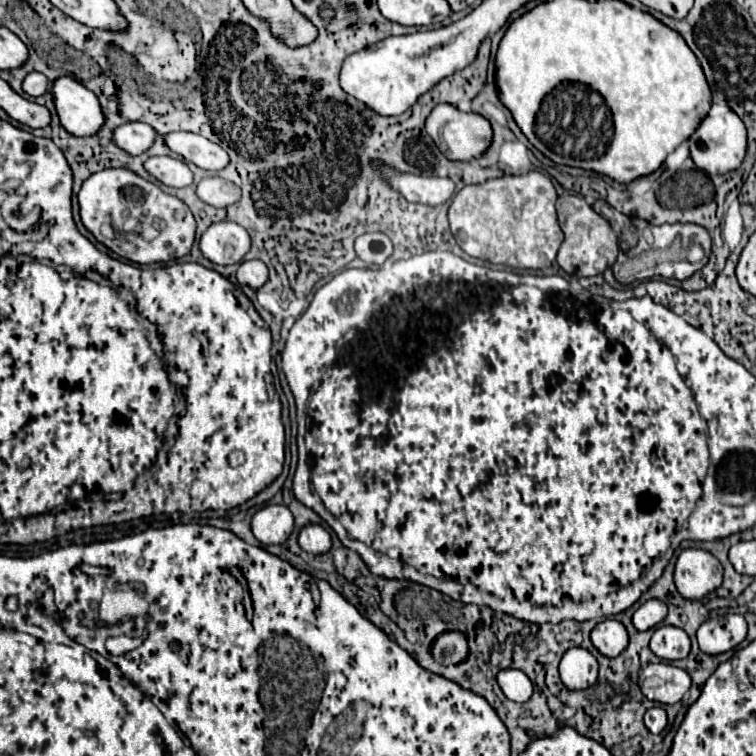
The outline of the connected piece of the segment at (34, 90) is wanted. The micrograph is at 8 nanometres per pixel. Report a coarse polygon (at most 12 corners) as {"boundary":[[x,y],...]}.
{"boundary":[[41,73],[23,79],[23,91],[39,97],[47,91],[49,79]]}

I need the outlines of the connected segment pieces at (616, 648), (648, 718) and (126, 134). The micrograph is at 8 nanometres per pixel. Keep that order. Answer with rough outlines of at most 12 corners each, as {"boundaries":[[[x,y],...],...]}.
{"boundaries":[[[615,619],[597,623],[591,641],[601,655],[617,657],[629,643]],[[653,707],[645,713],[645,725],[653,735],[667,727],[663,707]],[[125,123],[113,131],[115,145],[141,155],[157,133],[145,123]]]}

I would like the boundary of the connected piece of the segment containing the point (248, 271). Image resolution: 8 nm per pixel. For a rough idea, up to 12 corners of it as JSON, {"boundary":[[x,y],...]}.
{"boundary":[[259,259],[243,261],[237,281],[259,289],[267,283],[267,265]]}

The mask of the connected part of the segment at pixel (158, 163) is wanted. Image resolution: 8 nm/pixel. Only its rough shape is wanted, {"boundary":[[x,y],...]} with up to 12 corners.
{"boundary":[[149,157],[149,175],[169,187],[193,183],[191,169],[173,157]]}

